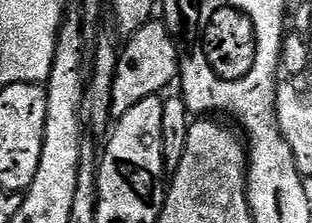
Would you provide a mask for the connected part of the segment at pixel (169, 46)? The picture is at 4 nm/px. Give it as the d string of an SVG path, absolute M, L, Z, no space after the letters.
M154 18L140 26L140 30L133 32L125 43L118 53L115 81L112 84L110 115L114 118L128 114L128 110L132 110L136 102L144 102L144 98L165 93L165 88L180 76L180 48L161 19Z

